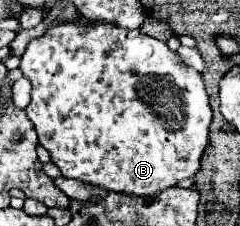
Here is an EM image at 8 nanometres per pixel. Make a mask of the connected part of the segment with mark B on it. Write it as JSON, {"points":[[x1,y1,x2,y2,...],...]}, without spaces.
{"points":[[63,23,63,25,51,27,43,37,37,37,27,45,25,55,21,57,21,71,33,83,31,103,25,111,35,125,39,143,49,151,53,163,61,169,63,177,87,181,91,185,105,187,115,193,147,197,155,191,163,191,163,189,175,185,181,179,193,177,199,171,201,155,209,143,209,123,211,123,209,99,205,93,205,85,201,81,201,73,195,69,189,69,187,65,181,65,181,61,177,61,177,53,169,51,169,47,163,41,151,39,149,35,141,35,139,31,121,29,119,25,113,25,113,23,93,23,93,25,85,25,85,27,73,25,73,23]]}

